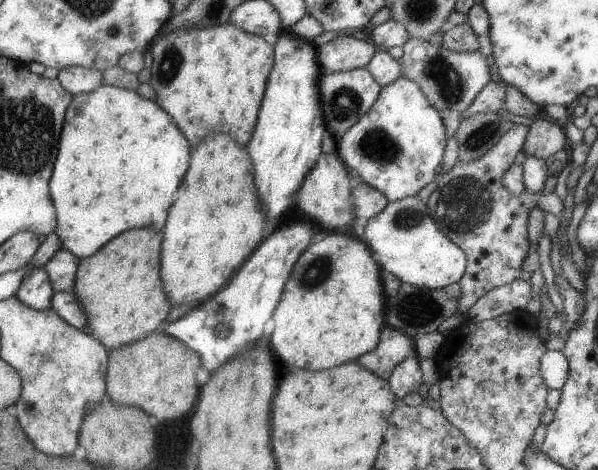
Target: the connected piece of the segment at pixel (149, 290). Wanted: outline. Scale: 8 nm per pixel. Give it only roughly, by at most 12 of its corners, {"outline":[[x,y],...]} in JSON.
{"outline":[[127,230],[80,259],[74,293],[108,350],[167,318],[163,232]]}

